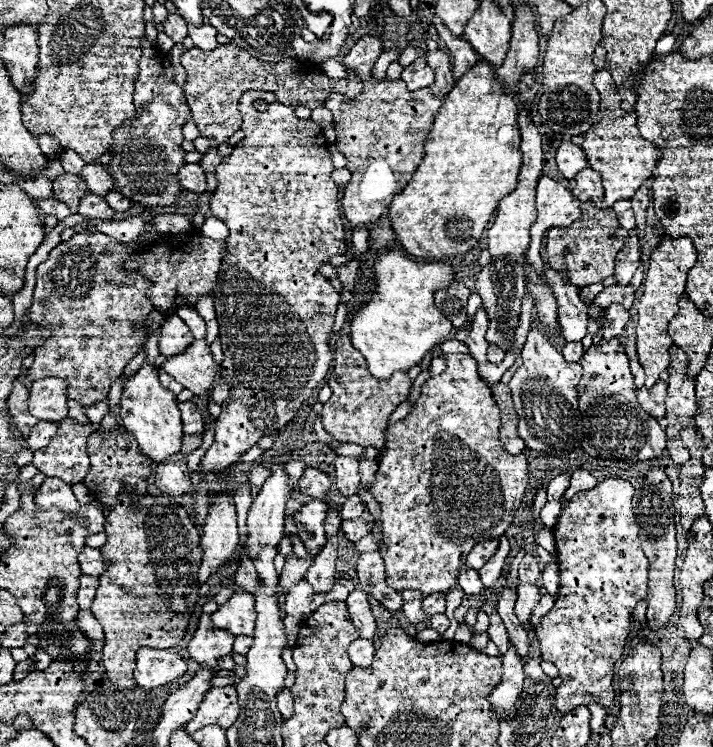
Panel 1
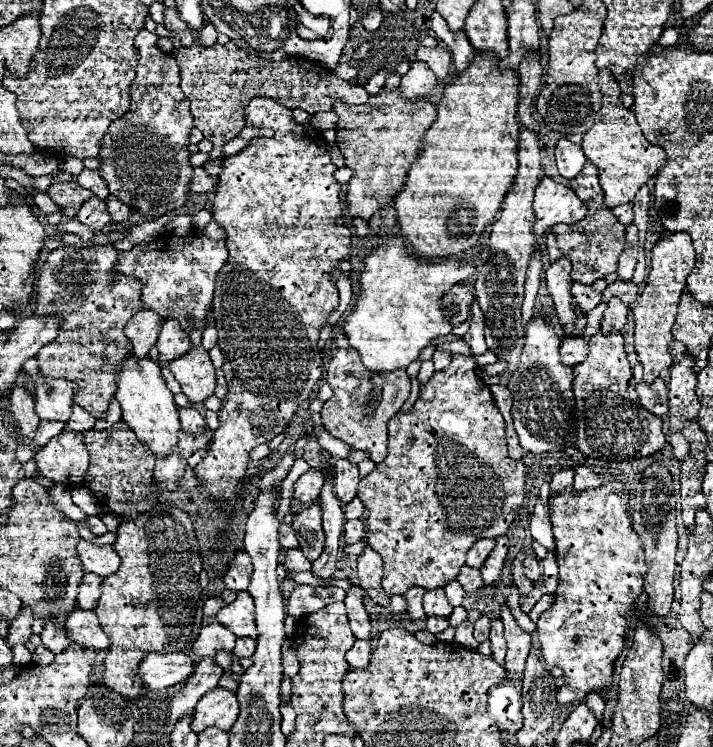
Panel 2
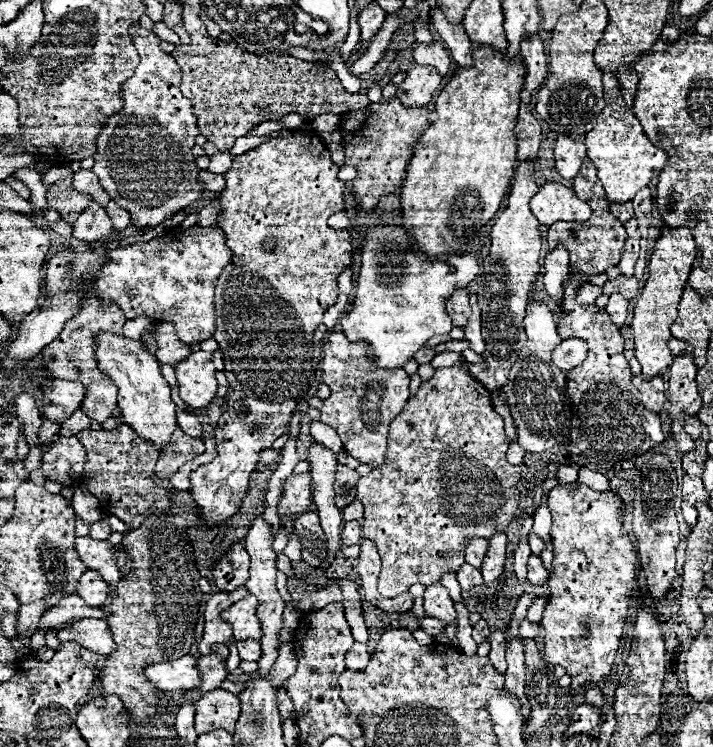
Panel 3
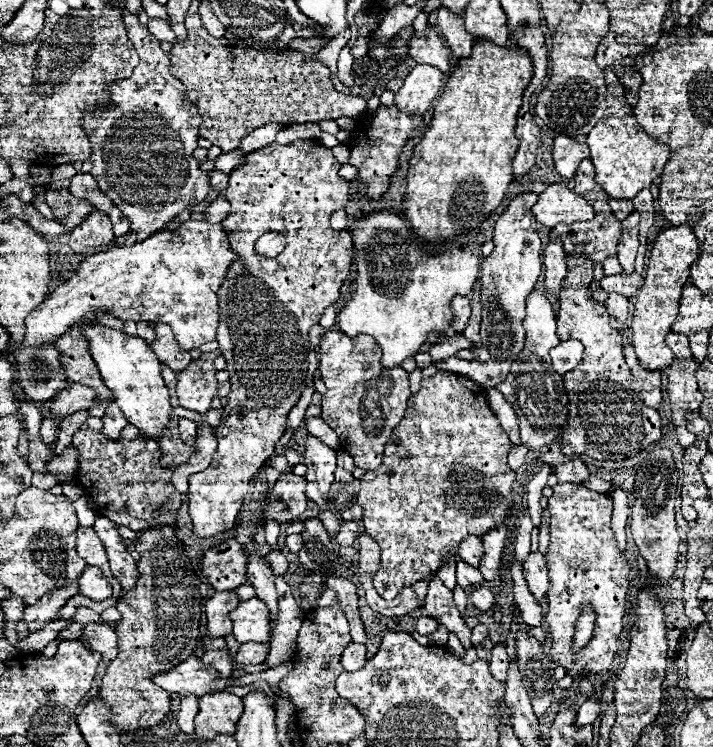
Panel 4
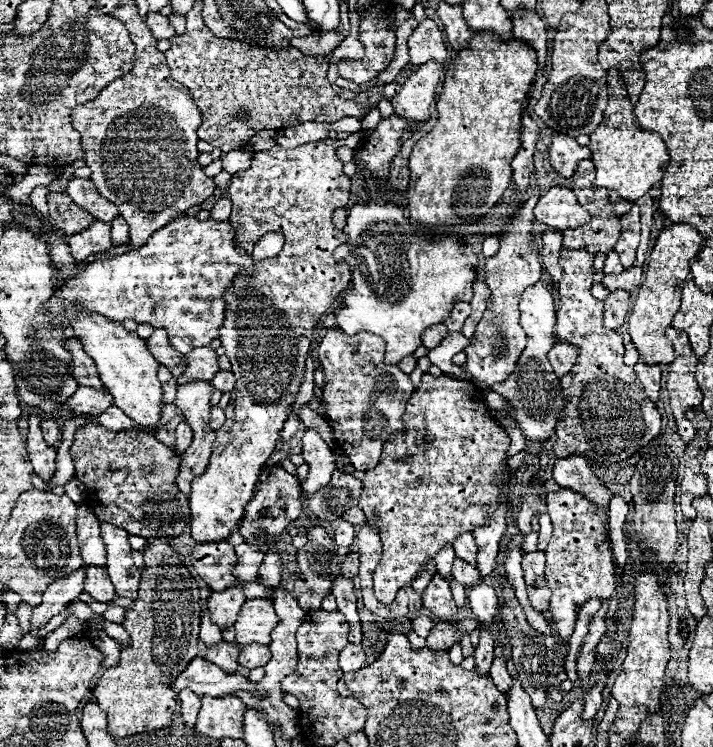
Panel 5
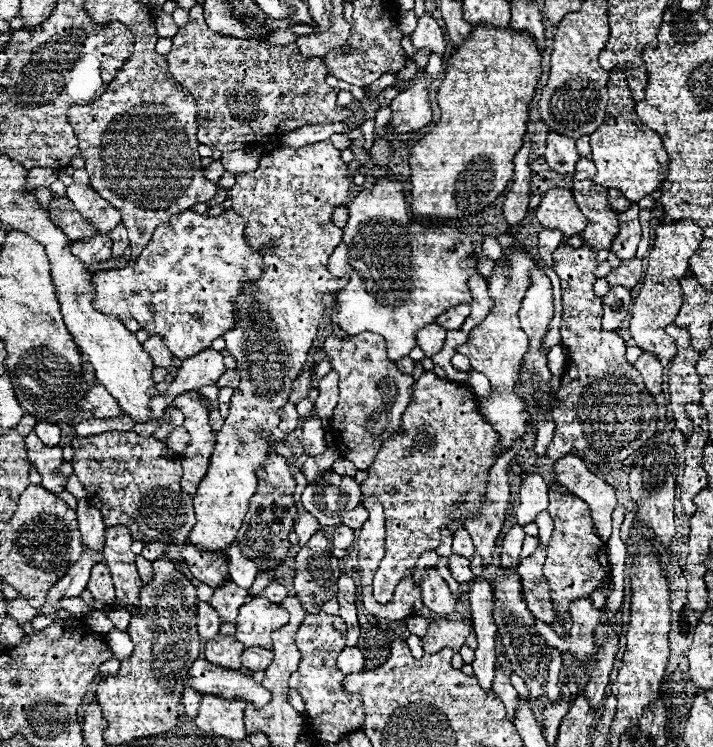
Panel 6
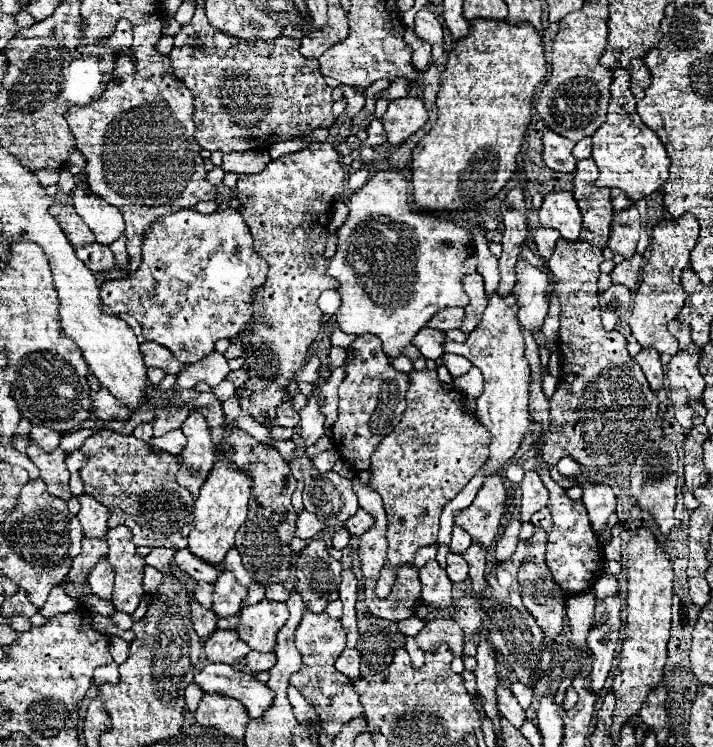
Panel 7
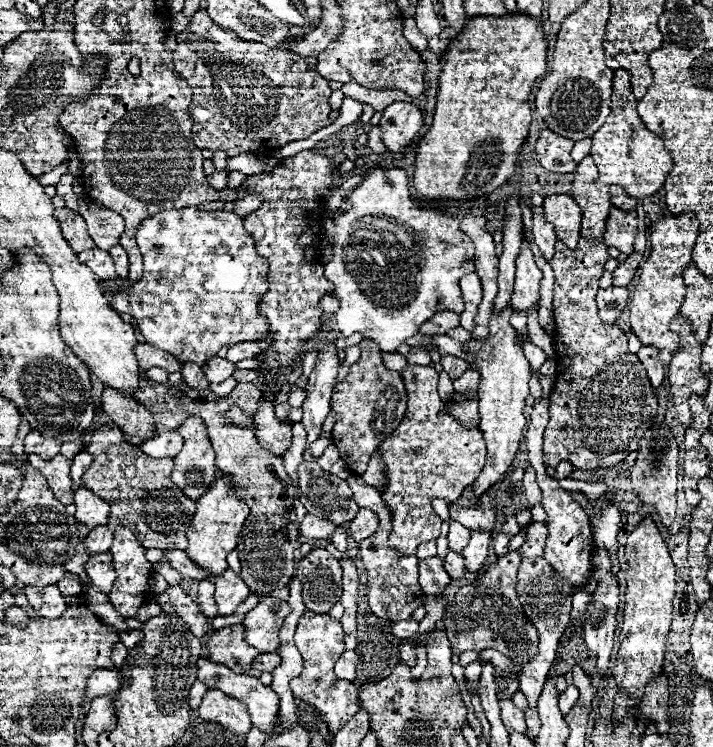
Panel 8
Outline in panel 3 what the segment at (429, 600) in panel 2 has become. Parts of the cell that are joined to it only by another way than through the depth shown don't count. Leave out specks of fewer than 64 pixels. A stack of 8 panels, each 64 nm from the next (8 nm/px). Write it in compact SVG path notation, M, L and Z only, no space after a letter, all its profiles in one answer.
M436 582L434 586L426 588L424 594L424 612L430 614L432 618L440 618L442 622L450 624L456 618L456 610L454 610L454 602L448 596L448 590Z

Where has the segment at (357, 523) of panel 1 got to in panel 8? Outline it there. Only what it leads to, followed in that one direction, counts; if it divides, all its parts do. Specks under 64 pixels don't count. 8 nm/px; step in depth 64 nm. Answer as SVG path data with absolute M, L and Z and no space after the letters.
M338 526L336 528L336 532L332 536L332 544L334 544L336 550L346 552L346 548L348 548L348 530L346 530L346 526Z

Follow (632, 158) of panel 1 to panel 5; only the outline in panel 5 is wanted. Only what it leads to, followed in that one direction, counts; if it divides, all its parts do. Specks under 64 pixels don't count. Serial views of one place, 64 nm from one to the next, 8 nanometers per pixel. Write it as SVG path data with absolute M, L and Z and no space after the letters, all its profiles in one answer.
M614 68L608 70L608 108L604 110L602 124L598 124L598 128L590 134L588 148L592 150L592 162L596 166L594 184L614 190L618 196L630 202L642 198L654 186L654 182L664 176L664 168L668 164L668 150L662 138L638 126L634 106L626 94L626 84Z

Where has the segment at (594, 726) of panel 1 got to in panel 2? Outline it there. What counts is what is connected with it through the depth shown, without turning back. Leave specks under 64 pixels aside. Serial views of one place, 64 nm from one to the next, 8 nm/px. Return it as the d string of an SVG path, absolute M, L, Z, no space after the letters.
M588 696L586 706L596 714L598 720L602 720L602 714L604 714L604 698L602 696Z

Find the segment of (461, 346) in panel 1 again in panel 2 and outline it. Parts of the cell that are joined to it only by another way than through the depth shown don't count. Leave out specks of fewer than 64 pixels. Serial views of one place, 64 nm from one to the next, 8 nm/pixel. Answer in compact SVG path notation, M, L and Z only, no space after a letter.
M454 340L454 342L446 342L446 344L440 344L440 346L436 346L436 348L440 348L440 350L444 350L444 352L458 352L458 354L466 354L466 356L470 356L470 346L464 342L464 340Z

